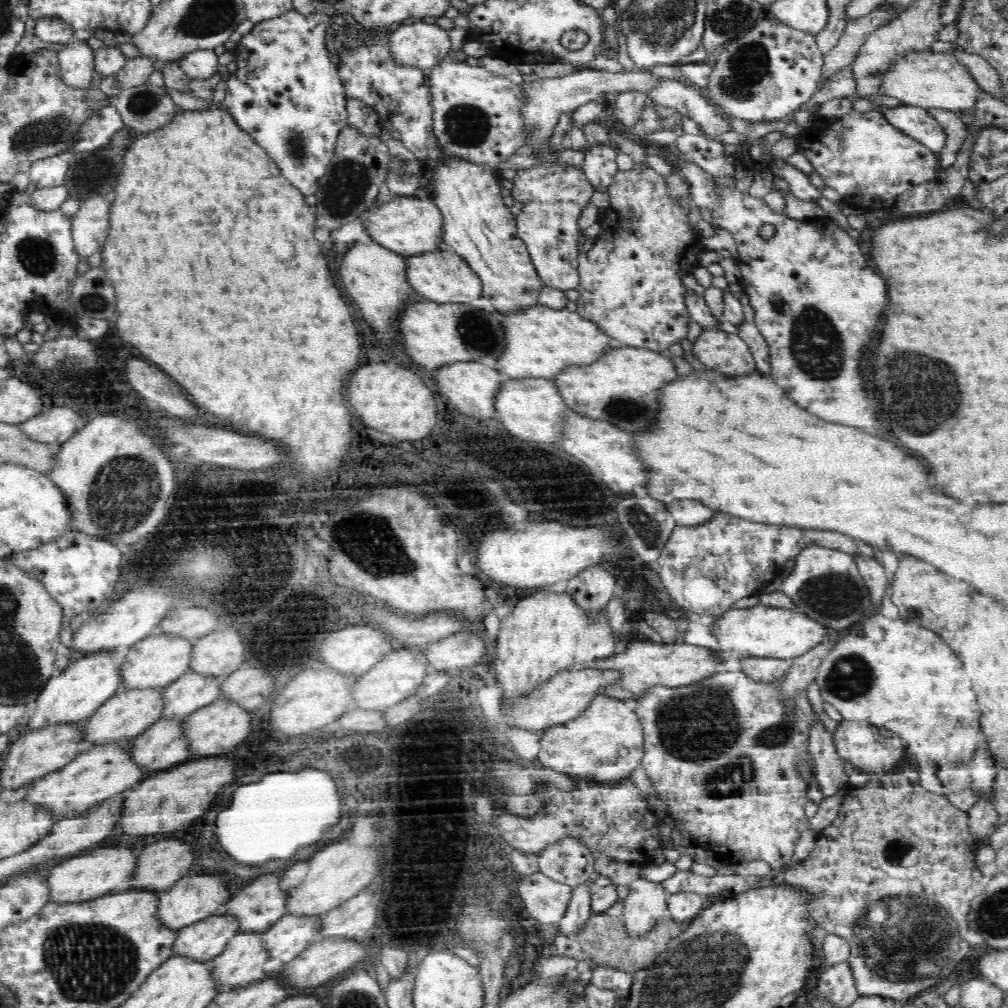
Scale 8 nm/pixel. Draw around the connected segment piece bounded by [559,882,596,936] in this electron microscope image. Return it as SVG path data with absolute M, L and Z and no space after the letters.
M582 882L572 888L572 898L567 906L566 914L559 923L559 933L575 936L584 922L593 915L591 904L595 888L595 884L590 886L587 882Z

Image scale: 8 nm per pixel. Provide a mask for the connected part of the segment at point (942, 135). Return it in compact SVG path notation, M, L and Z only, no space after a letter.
M902 104L900 107L889 108L884 115L896 128L927 146L932 152L939 154L948 144L944 126L928 113L928 109Z

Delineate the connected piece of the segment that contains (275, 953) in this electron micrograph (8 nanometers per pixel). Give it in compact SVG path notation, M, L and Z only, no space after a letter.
M282 916L274 926L260 935L261 948L268 960L280 960L282 964L292 962L296 955L315 941L320 917Z

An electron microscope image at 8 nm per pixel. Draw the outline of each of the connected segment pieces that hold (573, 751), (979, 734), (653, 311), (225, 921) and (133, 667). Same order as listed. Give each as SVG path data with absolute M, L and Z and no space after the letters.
M595 695L573 720L550 726L540 736L537 759L543 767L568 774L571 778L592 776L596 782L608 783L628 778L630 772L640 766L643 755L640 721L637 721L631 703Z
M880 611L865 615L846 633L839 635L839 642L830 654L824 658L817 675L823 702L832 705L843 720L866 721L882 730L892 730L898 734L906 748L912 750L920 764L920 786L928 792L951 795L960 794L970 788L974 752L978 748L988 750L988 740L980 728L980 706L978 698L972 692L972 682L960 660L932 634L916 621L890 619Z
M611 127L609 129L609 138L612 138L610 142L612 145L618 146L618 151L629 154L634 161L634 165L630 170L618 171L607 188L608 195L610 195L610 204L604 209L599 219L599 233L595 238L593 247L585 252L580 258L579 262L579 273L580 273L580 284L577 290L579 291L579 300L577 303L577 312L583 315L586 319L591 319L592 322L598 322L600 327L604 331L608 332L608 335L612 336L612 339L616 340L619 344L628 347L641 348L651 350L655 353L668 354L671 346L680 345L683 340L688 340L688 334L690 334L690 325L694 323L691 315L691 311L688 308L687 300L692 294L692 290L689 290L684 286L684 278L682 274L693 275L698 268L702 267L702 254L706 251L706 247L702 243L704 235L700 234L700 231L696 231L696 228L692 227L690 220L688 220L688 212L684 210L680 202L676 202L670 194L670 188L668 188L668 182L666 177L662 174L658 174L656 170L650 167L648 163L648 153L644 151L644 143L635 143L624 138L619 131Z
M217 913L179 930L170 956L211 965L233 936L236 936L236 919Z
M150 634L129 648L120 666L120 690L164 690L190 671L189 654L193 644L180 637Z

